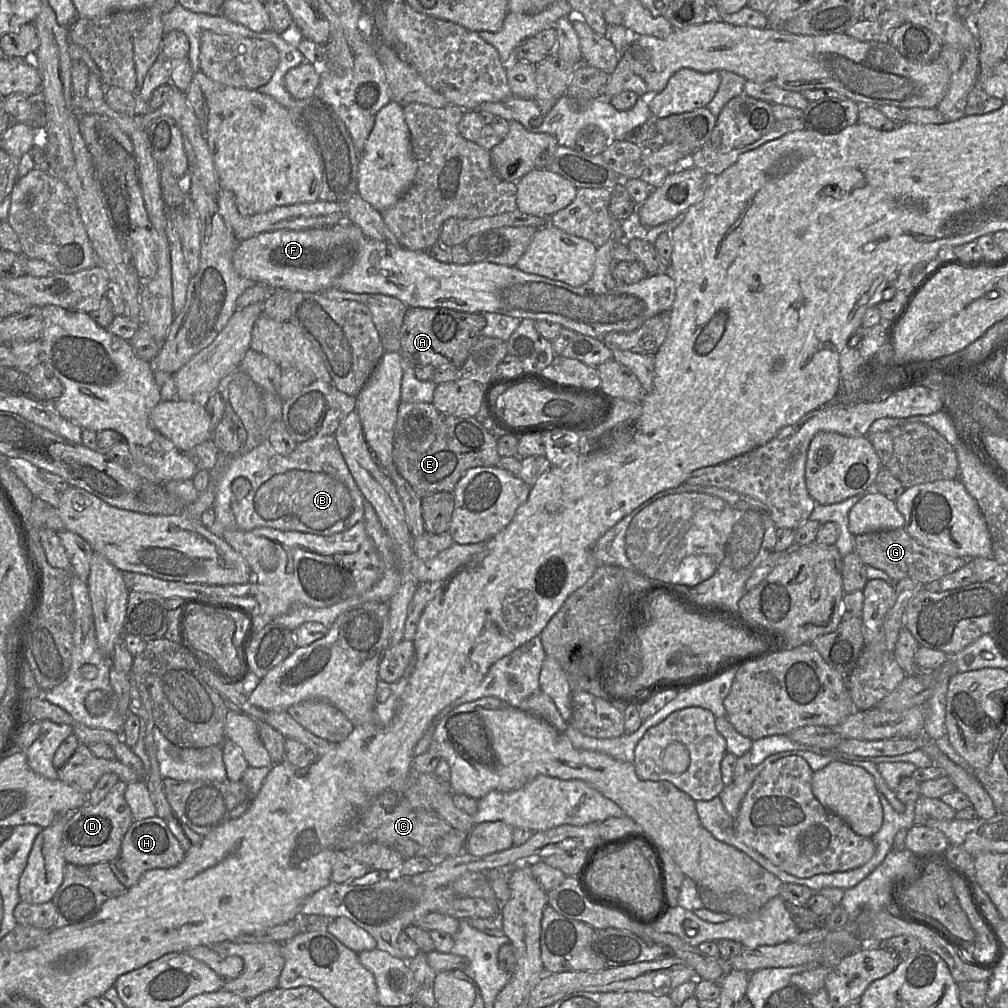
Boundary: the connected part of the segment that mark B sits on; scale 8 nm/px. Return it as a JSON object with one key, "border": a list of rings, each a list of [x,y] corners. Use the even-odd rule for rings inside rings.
{"border":[[[334,435],[299,443],[288,455],[277,453],[265,440],[227,464],[216,485],[213,509],[216,521],[208,530],[220,538],[225,530],[250,531],[258,527],[331,536],[362,521],[364,496]]]}

